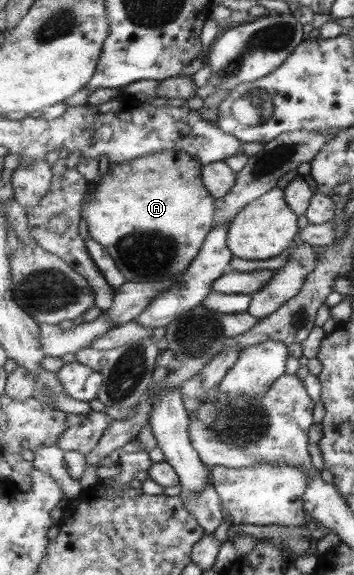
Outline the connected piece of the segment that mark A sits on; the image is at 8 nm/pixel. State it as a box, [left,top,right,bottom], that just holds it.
[83,150,215,282]

